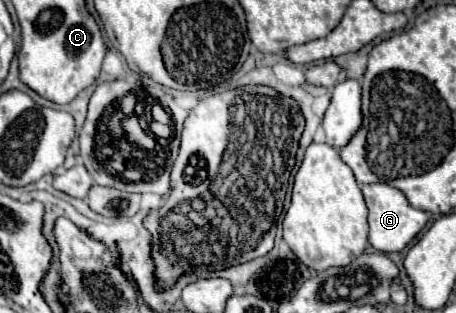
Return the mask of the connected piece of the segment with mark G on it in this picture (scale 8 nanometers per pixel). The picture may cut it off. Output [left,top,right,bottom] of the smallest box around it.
[363,184,429,252]

